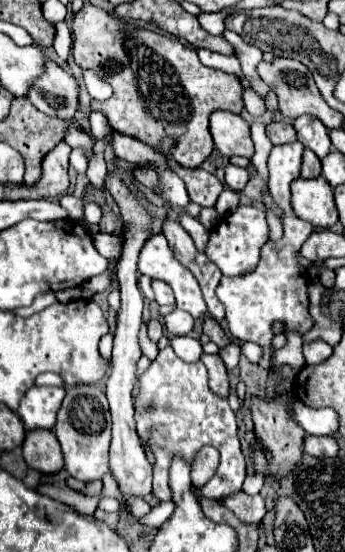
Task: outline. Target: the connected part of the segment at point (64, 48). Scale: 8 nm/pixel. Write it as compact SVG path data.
M56 22L54 24L56 28L56 40L54 40L54 50L56 54L66 60L68 54L70 54L70 46L72 46L72 36L70 36L70 30L66 26L66 22Z

